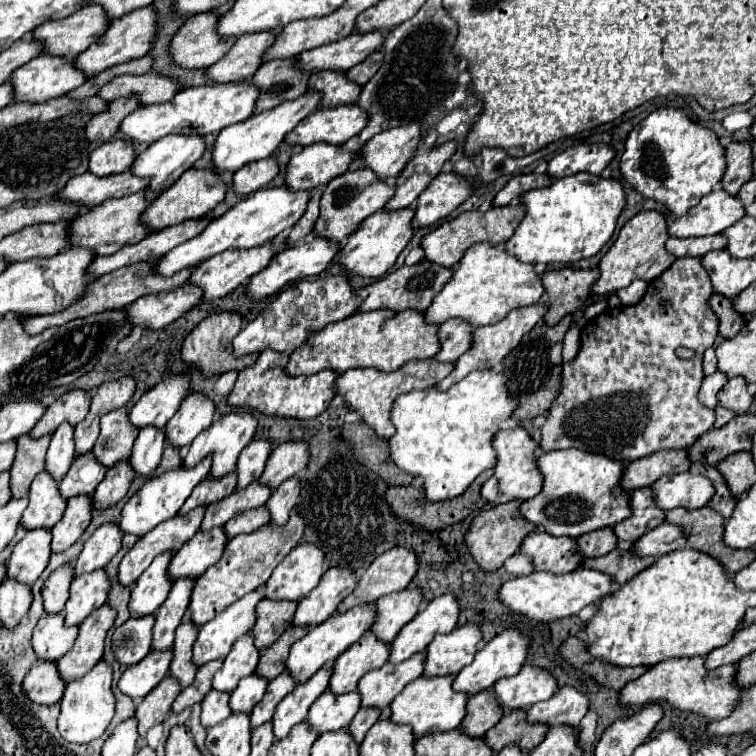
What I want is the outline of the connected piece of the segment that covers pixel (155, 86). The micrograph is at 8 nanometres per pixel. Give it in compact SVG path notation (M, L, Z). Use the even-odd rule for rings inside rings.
M143 74L143 76L117 76L109 84L105 84L97 96L105 102L113 102L117 98L135 98L139 104L161 104L169 102L179 90L175 80L157 76L157 74Z

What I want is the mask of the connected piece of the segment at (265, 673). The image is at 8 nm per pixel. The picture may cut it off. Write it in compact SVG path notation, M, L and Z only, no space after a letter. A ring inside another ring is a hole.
M289 626L281 638L269 646L267 650L261 652L261 658L259 658L259 664L257 664L257 670L255 674L259 678L265 678L265 680L273 680L275 676L279 676L283 670L285 670L285 654L289 654L291 646L307 634L309 628L295 628L295 626Z

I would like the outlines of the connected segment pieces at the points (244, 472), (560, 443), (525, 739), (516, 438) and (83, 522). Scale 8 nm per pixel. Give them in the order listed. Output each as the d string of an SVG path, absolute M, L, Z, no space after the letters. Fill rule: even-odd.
M267 440L251 442L241 452L241 456L237 460L237 486L235 486L235 490L247 488L251 482L255 482L261 476L269 454L271 454L271 444Z
M679 258L659 278L649 282L645 296L635 306L611 308L593 318L581 330L579 354L573 362L563 364L559 396L549 408L547 422L541 428L541 450L549 452L579 448L627 464L661 450L687 448L691 442L695 442L697 436L711 430L715 414L713 410L701 406L697 400L697 390L703 380L703 352L705 348L713 346L717 336L717 316L707 306L707 298L711 294L713 288L709 276L701 266L701 258ZM677 346L693 348L695 356L689 360L681 360L675 354Z
M515 710L513 714L505 714L485 734L485 742L493 752L499 752L507 744L517 744L521 752L531 752L543 742L545 734L545 726L525 726L525 710Z
M521 426L513 430L499 430L493 436L491 446L497 452L497 464L493 468L495 474L481 486L481 496L493 506L513 502L513 500L529 500L537 496L541 490L541 474L537 474L537 466L533 458L537 444L531 440L527 430L523 430Z
M71 498L67 502L63 518L51 528L53 540L51 540L51 552L63 552L69 546L73 546L85 528L91 522L93 508L89 506L89 498Z

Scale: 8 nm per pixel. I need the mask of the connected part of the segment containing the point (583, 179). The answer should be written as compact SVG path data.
M581 172L577 176L553 180L551 186L525 192L521 204L525 206L525 218L517 226L515 234L505 242L505 250L525 264L575 264L595 256L609 242L625 204L625 192L617 180Z

